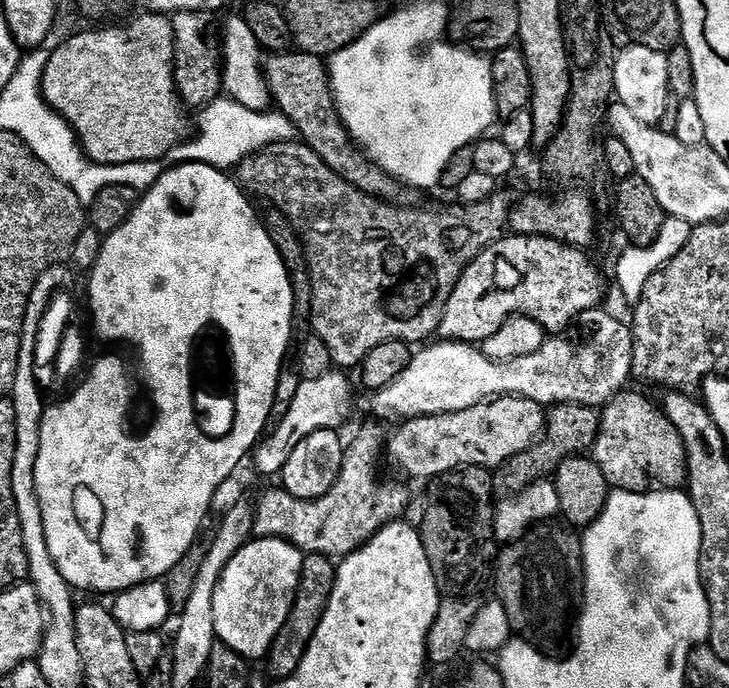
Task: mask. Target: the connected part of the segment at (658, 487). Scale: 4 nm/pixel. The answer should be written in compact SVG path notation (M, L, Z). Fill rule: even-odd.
M621 390L603 406L600 432L590 453L613 489L626 492L676 490L688 474L684 443L670 418L640 392Z

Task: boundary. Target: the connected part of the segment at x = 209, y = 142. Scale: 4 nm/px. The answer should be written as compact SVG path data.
M217 98L211 104L204 105L200 116L200 133L196 140L183 145L183 159L194 164L208 164L211 168L231 169L246 156L267 148L268 137L267 115L251 112L238 101L229 98Z

